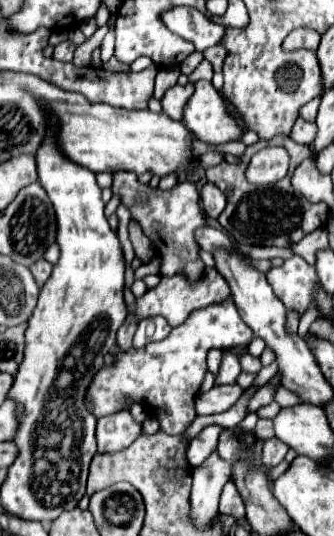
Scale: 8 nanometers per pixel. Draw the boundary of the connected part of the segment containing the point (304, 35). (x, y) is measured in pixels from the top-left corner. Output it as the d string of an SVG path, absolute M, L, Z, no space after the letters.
M294 29L284 41L284 49L294 51L298 47L308 47L308 49L316 51L318 49L318 35L308 29Z

